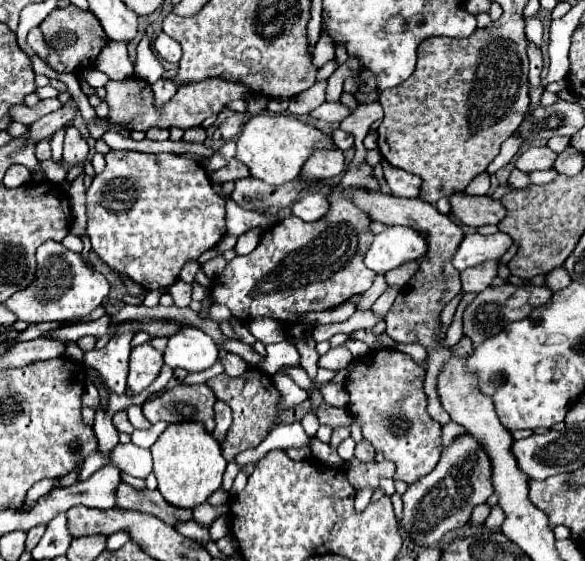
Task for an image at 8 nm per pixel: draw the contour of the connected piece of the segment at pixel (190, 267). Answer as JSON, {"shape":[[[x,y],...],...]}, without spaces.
{"shape":[[[190,260],[190,262],[186,262],[184,264],[184,268],[182,268],[182,272],[180,272],[180,280],[184,280],[184,282],[194,281],[195,274],[200,268],[200,264],[198,260]]]}

